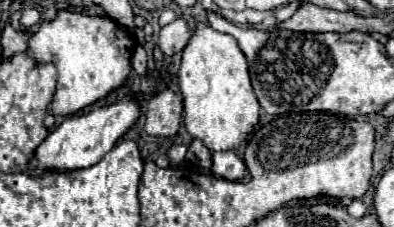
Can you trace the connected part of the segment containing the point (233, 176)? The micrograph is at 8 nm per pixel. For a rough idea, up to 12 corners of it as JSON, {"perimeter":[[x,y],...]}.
{"perimeter":[[234,151],[212,153],[212,173],[238,181],[244,161]]}

